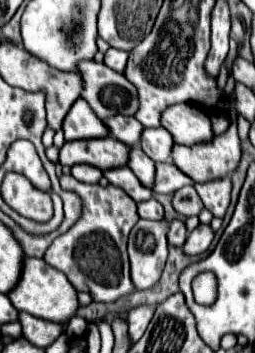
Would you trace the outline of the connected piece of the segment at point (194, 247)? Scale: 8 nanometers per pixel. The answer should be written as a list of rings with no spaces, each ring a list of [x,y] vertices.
[[[198,226],[188,238],[186,238],[186,244],[182,246],[182,250],[186,252],[186,256],[198,256],[198,254],[204,254],[208,250],[208,246],[212,244],[212,238],[214,238],[214,232],[210,226]]]

